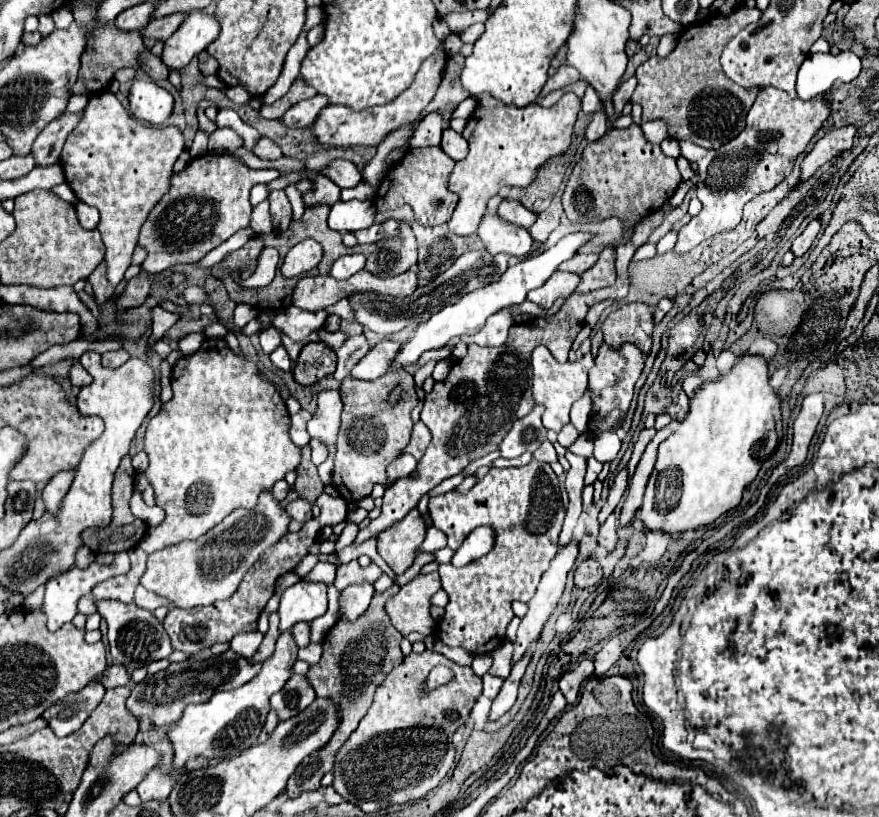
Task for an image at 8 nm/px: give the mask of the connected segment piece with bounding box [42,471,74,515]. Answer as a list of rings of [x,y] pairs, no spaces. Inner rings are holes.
[[[62,471],[54,479],[50,479],[50,483],[44,487],[42,499],[44,499],[48,513],[52,513],[52,515],[58,513],[60,503],[62,503],[64,495],[68,493],[68,487],[72,483],[72,477],[74,477],[74,471]]]

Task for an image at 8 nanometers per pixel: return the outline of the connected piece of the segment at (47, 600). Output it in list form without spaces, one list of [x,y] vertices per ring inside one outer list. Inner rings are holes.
[[[116,553],[114,555],[114,563],[112,565],[100,565],[100,563],[92,563],[88,565],[86,569],[80,569],[80,567],[74,567],[74,569],[68,569],[66,573],[60,573],[58,577],[52,577],[48,583],[46,583],[46,593],[44,593],[44,603],[40,607],[40,611],[46,615],[48,619],[48,629],[50,631],[56,631],[60,629],[64,623],[72,621],[74,615],[76,615],[76,603],[82,595],[88,595],[92,591],[92,587],[104,579],[110,579],[110,577],[116,577],[120,573],[126,573],[126,569],[130,569],[130,559],[128,559],[128,553]]]

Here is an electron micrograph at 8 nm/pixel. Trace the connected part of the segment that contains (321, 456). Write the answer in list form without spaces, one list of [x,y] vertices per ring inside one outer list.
[[[312,439],[312,441],[310,441],[310,447],[312,447],[312,461],[314,461],[316,465],[320,465],[322,461],[326,461],[328,451],[326,451],[326,447],[324,447],[322,443],[318,443],[316,439]]]

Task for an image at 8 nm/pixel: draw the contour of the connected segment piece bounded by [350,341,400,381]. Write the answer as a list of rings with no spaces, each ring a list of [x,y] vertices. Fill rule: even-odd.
[[[382,341],[382,343],[378,343],[376,347],[372,347],[368,351],[368,355],[364,359],[360,359],[354,365],[350,377],[362,379],[362,381],[374,381],[374,379],[382,377],[398,349],[400,349],[400,343],[396,343],[396,341]]]

